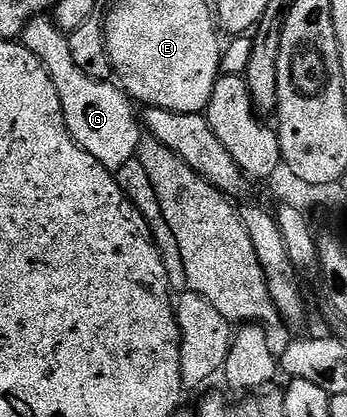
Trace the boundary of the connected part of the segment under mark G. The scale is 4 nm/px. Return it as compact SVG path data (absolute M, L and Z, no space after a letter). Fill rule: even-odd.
M38 17L31 20L25 26L23 42L27 49L31 49L31 53L39 57L39 61L43 61L47 73L51 73L51 81L55 81L55 89L63 105L65 124L74 141L107 170L124 172L136 156L137 147L143 138L143 127L139 115L133 112L134 104L129 96L116 82L87 77L87 73L75 65L68 34L59 30L52 18Z

